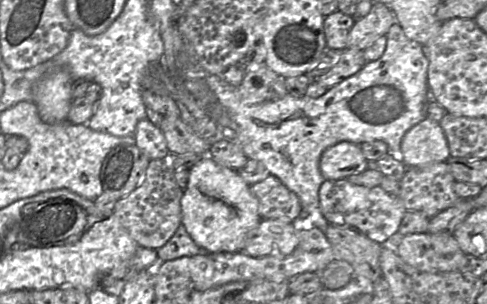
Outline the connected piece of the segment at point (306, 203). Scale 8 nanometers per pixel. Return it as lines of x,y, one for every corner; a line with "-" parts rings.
398,22
389,28
386,37
385,51
378,60
367,62
360,71
328,89
324,95
316,99
307,96
297,98
287,94
276,101
251,103
242,96
239,87
226,83
221,75
208,74
203,70
197,62
196,52
184,39
182,49
177,55
177,69
185,87
204,110
216,99
219,101
225,108
225,114
220,116
217,125
234,130
234,139
230,141
238,143
249,159
261,162
271,175
294,192
300,200
302,210
308,213
307,224
324,232
329,222
322,213
319,200
319,189
325,181
319,168
322,153
343,141
361,145
381,140
387,143
389,154
398,155
404,135
427,116
430,98
428,60
424,54
424,47
410,40

